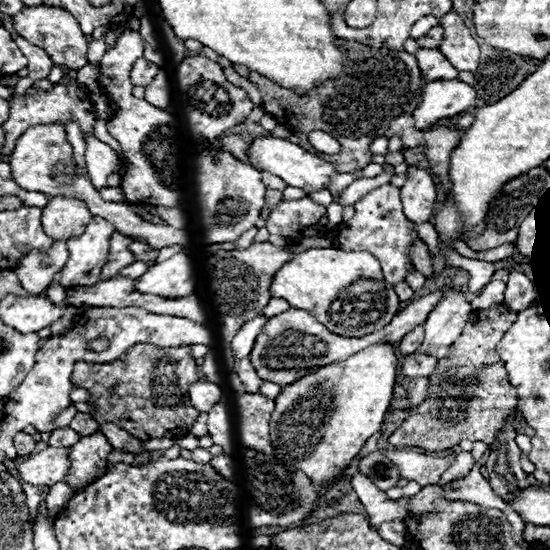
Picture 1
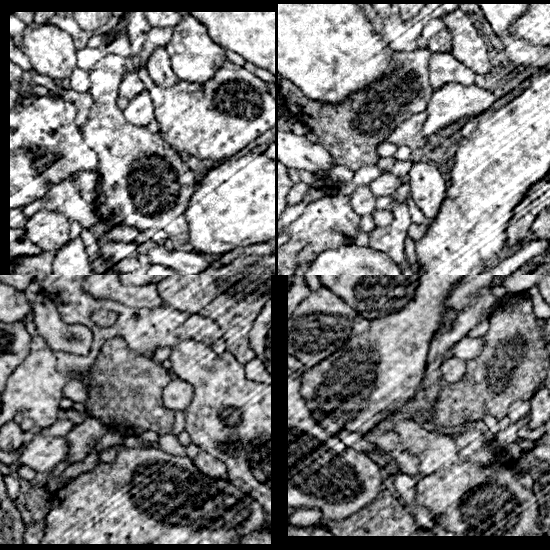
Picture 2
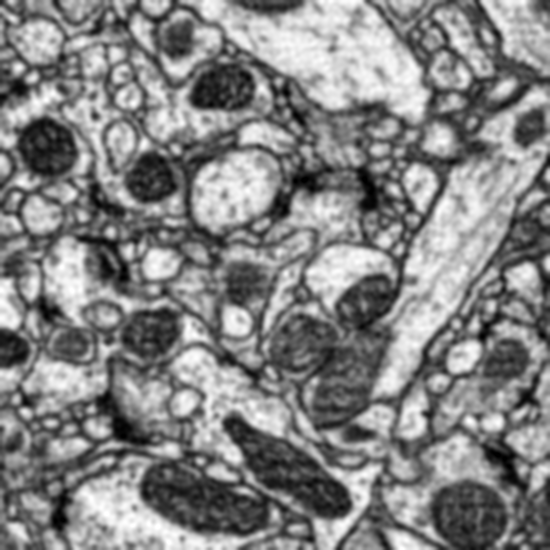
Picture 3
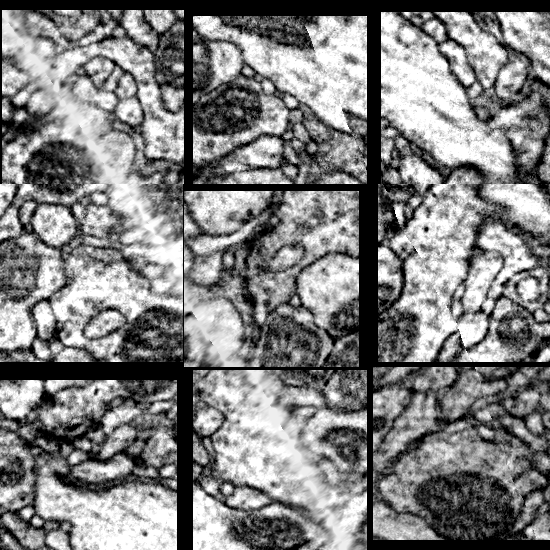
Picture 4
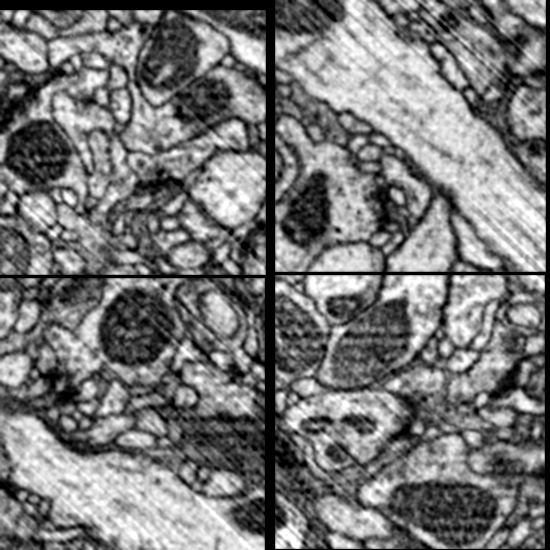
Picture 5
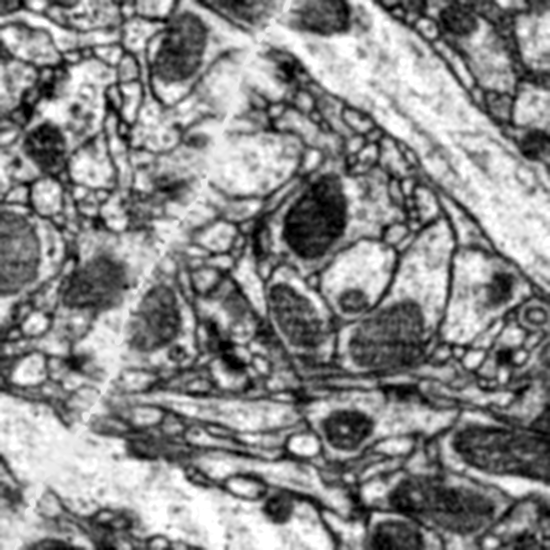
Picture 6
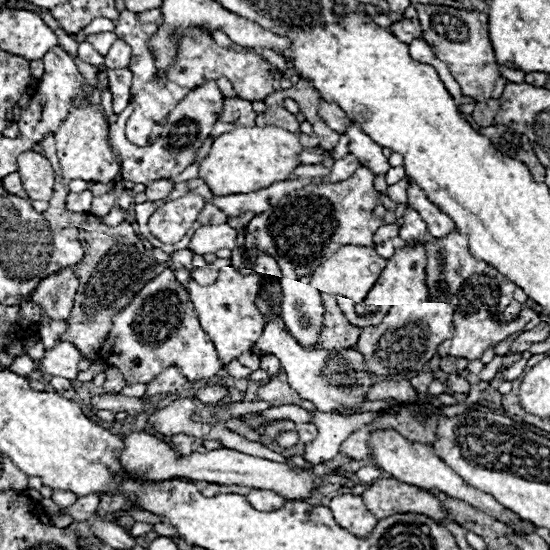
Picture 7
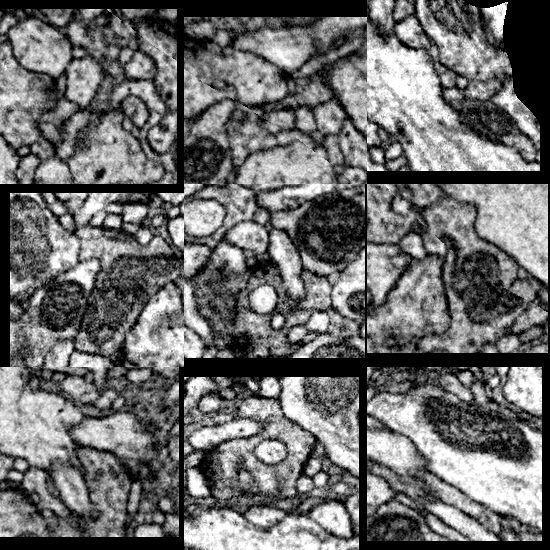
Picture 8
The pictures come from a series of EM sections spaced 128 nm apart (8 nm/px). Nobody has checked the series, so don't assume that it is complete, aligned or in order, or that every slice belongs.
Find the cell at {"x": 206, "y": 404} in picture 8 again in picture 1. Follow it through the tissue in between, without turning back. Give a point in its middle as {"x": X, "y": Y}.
{"x": 205, "y": 395}

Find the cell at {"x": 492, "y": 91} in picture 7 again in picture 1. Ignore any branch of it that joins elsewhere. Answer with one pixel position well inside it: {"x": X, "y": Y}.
{"x": 458, "y": 46}

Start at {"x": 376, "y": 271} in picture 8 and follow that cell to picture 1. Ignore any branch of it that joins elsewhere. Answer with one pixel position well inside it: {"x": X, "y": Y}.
{"x": 346, "y": 291}

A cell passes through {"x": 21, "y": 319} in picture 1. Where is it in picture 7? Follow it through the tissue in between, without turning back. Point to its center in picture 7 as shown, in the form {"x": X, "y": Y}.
{"x": 28, "y": 238}

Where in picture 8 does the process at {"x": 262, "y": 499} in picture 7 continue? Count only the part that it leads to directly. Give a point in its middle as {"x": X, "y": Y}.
{"x": 264, "y": 517}

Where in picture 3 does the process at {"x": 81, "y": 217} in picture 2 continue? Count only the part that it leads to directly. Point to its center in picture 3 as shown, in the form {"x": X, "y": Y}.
{"x": 67, "y": 194}

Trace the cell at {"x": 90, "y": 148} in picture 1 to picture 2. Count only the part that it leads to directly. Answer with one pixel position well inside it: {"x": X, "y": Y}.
{"x": 87, "y": 183}

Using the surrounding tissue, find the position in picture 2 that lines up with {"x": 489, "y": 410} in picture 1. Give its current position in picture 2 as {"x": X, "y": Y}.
{"x": 518, "y": 393}

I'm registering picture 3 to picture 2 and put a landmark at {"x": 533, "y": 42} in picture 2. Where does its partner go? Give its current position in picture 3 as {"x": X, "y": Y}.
{"x": 531, "y": 39}

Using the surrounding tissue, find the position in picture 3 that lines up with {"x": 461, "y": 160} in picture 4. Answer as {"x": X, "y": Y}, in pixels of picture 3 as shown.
{"x": 457, "y": 168}

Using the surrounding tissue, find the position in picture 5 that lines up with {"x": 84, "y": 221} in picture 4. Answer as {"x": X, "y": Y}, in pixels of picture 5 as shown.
{"x": 64, "y": 217}

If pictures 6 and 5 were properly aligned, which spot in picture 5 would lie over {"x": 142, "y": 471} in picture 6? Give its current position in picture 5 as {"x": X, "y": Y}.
{"x": 129, "y": 480}

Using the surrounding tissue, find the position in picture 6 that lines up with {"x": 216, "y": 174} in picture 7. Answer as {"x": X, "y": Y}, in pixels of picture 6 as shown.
{"x": 230, "y": 169}

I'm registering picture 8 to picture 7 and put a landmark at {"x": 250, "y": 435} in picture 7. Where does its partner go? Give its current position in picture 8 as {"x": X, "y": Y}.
{"x": 238, "y": 449}

